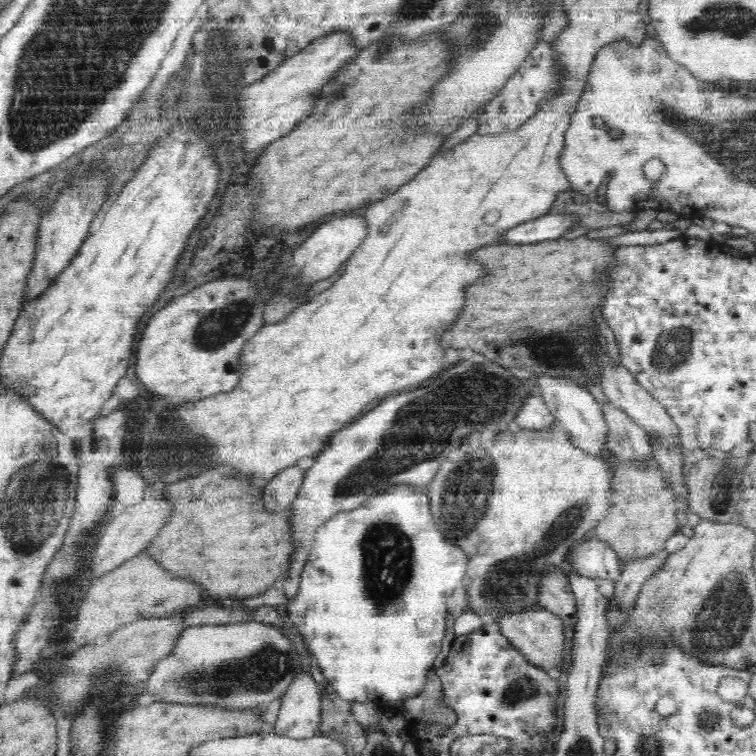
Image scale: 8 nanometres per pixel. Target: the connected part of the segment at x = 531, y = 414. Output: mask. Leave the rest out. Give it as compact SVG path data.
M530 397L524 408L518 413L514 421L514 428L510 428L510 433L515 435L522 431L530 433L545 433L556 429L556 419L544 404L540 397Z

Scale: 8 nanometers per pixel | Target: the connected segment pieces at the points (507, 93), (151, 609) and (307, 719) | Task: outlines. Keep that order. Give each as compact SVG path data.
M536 43L534 47L528 50L526 58L518 64L516 72L512 72L508 76L508 80L504 80L502 88L496 92L495 98L492 98L486 105L483 112L478 115L479 132L498 132L498 130L512 130L518 128L528 116L532 116L537 110L537 105L546 97L546 94L554 88L554 68L552 68L552 50L548 43Z
M140 552L111 572L91 580L83 601L78 604L75 619L68 626L70 640L81 646L90 645L101 634L109 634L125 624L144 619L170 616L178 606L198 604L204 588L190 580L178 578L164 570L150 554Z
M307 672L296 677L283 694L274 733L291 739L316 736L321 725L323 699Z

